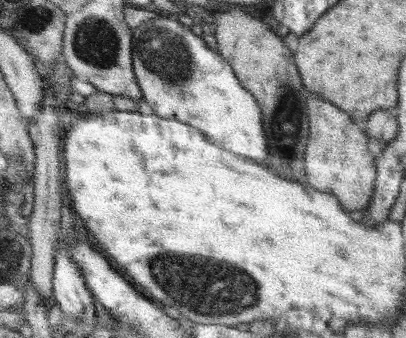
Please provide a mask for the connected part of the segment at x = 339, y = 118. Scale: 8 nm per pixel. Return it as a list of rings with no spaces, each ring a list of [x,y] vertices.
[[[315,96],[307,100],[307,114],[309,132],[305,149],[306,183],[315,190],[333,194],[342,208],[350,213],[366,209],[374,196],[377,155],[367,147],[368,136],[362,124],[354,121],[344,110]]]

